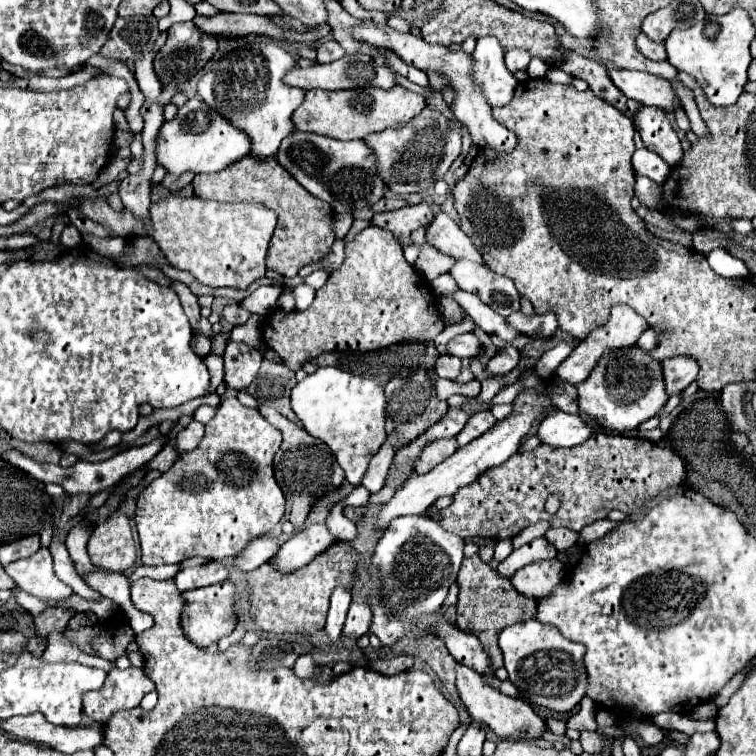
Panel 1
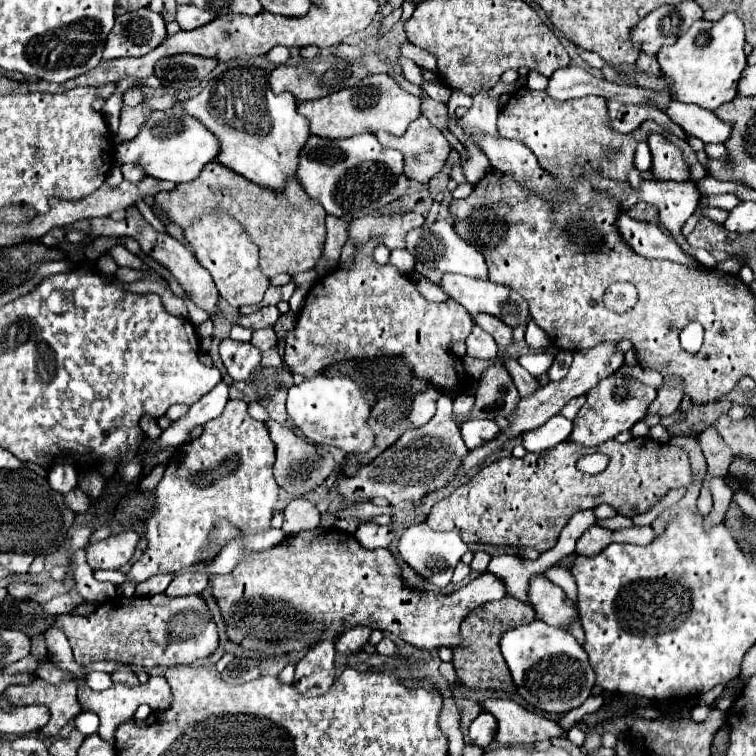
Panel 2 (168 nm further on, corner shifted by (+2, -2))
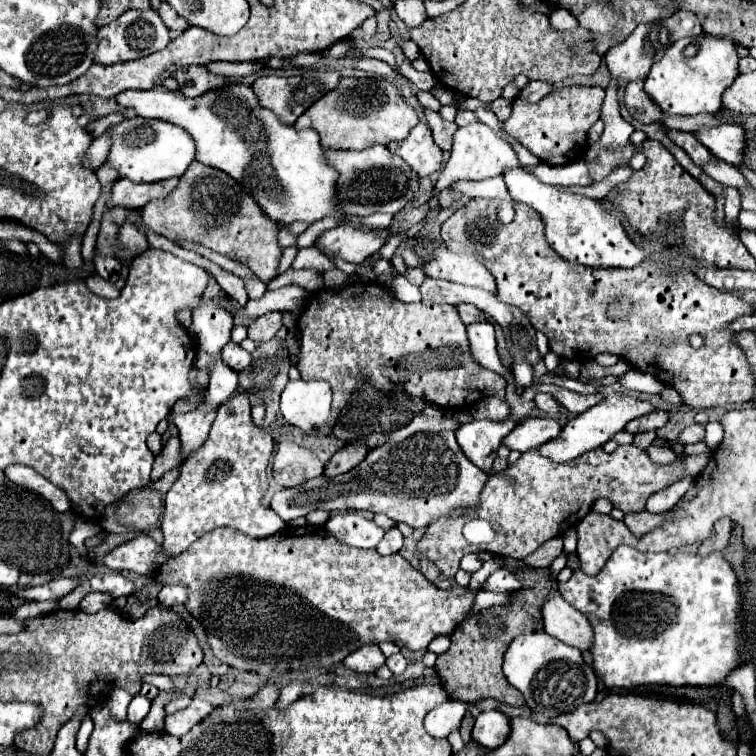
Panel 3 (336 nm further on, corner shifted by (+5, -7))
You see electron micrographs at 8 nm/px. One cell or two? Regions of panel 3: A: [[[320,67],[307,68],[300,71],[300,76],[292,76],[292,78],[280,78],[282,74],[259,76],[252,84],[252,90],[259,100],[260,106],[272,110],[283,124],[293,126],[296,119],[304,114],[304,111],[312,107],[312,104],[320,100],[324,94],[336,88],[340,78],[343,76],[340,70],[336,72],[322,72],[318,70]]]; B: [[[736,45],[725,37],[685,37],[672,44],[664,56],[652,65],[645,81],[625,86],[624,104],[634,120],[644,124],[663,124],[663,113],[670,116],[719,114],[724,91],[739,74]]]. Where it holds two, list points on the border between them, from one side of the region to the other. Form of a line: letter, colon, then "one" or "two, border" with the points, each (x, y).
A: one
B: two, border (644, 81), (643, 91), (663, 112)

